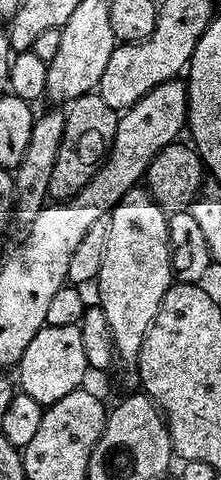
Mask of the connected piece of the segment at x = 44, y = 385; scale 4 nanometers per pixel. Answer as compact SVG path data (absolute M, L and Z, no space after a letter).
M80 324L68 325L67 327L55 327L54 325L43 326L27 343L27 351L23 351L19 362L21 369L20 392L31 395L42 405L48 407L53 405L63 395L71 395L71 391L82 388L81 381L87 374L89 364L87 355L83 355L83 335L81 334Z

